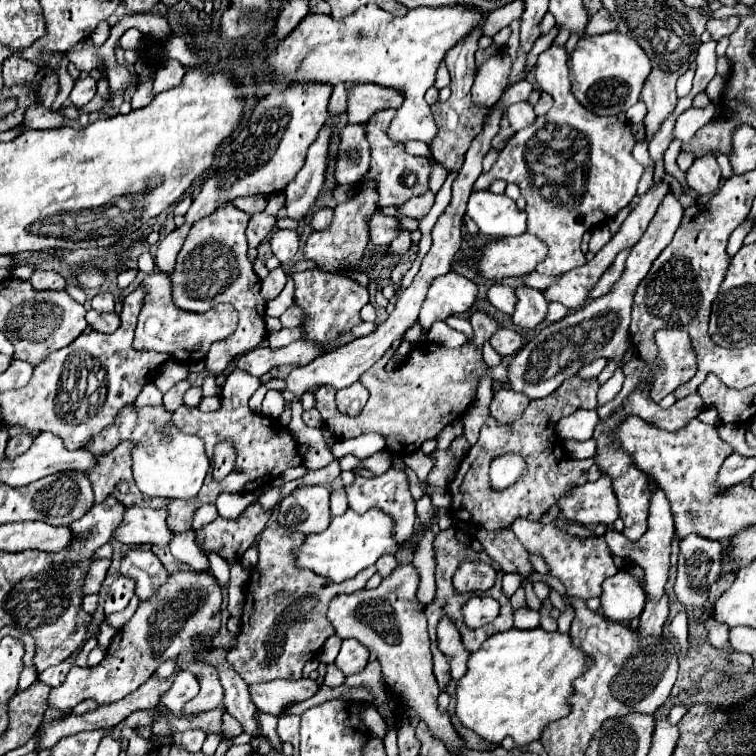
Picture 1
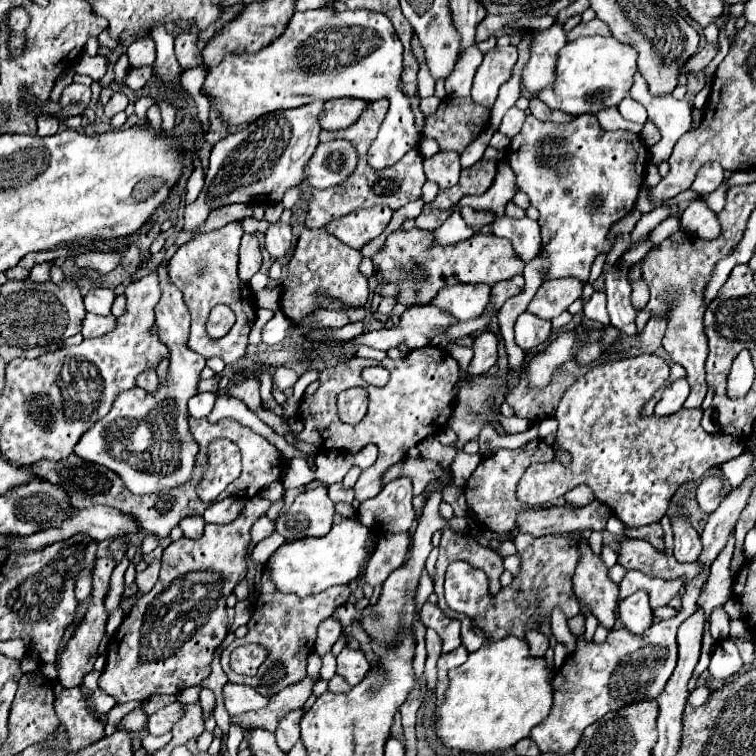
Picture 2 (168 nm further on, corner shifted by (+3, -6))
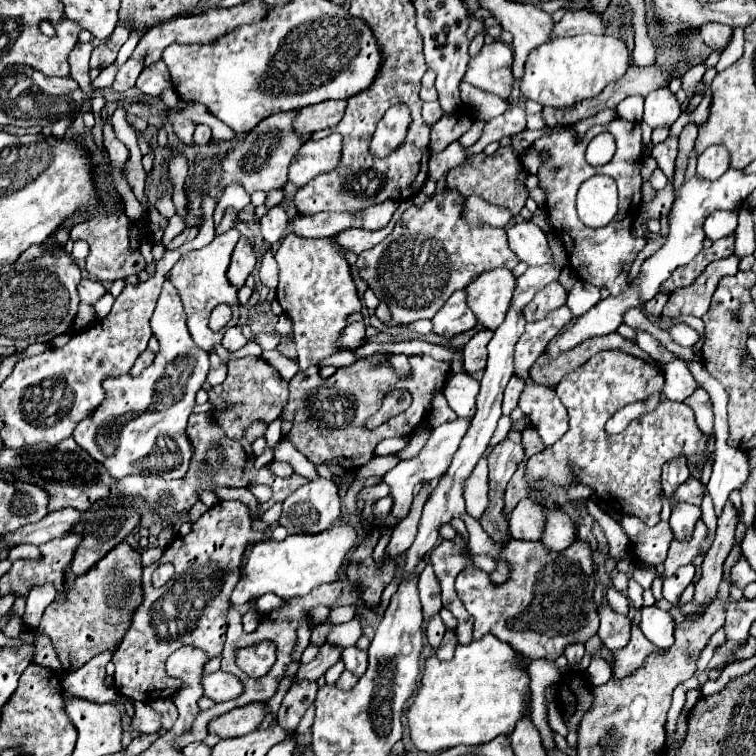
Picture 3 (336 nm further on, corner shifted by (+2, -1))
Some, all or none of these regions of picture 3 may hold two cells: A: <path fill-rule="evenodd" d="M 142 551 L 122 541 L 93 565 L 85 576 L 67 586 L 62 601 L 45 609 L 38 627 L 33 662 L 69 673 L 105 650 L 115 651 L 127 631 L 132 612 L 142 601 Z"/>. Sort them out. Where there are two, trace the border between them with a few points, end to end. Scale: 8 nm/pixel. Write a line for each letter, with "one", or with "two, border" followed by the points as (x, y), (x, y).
A: two, border (39, 633), (41, 632), (49, 640), (62, 670)

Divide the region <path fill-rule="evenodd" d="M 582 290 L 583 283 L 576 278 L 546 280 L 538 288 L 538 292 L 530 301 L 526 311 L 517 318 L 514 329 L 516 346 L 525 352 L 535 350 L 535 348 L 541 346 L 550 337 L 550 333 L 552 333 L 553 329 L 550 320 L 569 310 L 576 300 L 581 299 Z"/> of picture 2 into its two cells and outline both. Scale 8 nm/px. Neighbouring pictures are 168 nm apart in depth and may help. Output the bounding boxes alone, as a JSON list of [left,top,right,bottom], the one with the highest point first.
[[526,278,583,319],[515,311,552,352]]

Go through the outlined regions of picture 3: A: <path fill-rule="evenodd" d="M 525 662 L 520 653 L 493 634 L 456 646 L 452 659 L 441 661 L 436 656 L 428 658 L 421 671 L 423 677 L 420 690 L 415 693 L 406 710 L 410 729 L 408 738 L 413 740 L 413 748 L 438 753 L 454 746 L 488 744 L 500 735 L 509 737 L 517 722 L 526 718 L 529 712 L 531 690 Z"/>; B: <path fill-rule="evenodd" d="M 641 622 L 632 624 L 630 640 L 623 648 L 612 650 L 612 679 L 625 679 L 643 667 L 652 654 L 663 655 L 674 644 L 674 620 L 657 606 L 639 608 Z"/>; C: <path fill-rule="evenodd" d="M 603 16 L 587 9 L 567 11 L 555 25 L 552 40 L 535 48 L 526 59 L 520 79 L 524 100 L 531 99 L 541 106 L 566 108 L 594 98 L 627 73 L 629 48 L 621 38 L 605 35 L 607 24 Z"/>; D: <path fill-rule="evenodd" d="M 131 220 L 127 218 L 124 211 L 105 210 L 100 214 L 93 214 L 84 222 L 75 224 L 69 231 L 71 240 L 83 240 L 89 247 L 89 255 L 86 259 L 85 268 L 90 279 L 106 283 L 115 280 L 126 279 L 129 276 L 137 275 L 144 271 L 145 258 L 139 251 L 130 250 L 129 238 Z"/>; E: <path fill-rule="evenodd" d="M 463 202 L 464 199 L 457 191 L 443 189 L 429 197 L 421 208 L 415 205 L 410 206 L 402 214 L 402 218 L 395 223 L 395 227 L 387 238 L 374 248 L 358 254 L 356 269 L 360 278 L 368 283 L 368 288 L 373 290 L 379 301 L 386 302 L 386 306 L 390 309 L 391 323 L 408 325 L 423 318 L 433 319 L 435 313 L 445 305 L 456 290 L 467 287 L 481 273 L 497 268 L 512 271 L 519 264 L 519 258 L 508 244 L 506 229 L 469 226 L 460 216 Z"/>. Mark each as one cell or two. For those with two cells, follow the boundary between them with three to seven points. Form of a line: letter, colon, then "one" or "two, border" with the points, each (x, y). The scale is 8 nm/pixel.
A: one
B: two, border (637, 627), (656, 646), (665, 649)
C: two, border (604, 35), (587, 32), (552, 38)
D: one
E: one

